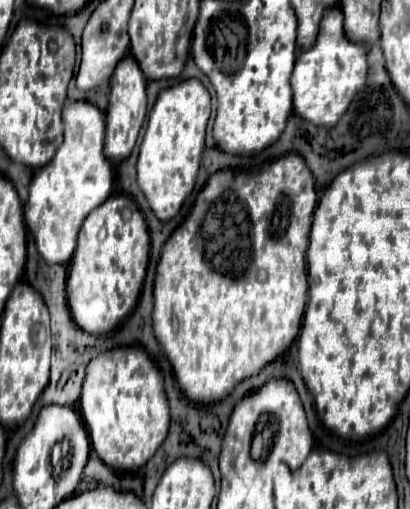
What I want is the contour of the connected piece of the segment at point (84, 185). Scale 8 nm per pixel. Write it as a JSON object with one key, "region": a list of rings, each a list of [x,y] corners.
{"region":[[[66,102],[62,112],[64,142],[48,166],[34,172],[30,198],[24,208],[26,226],[36,238],[38,252],[48,264],[68,264],[82,222],[112,192],[114,168],[104,158],[106,116],[90,102]]]}

